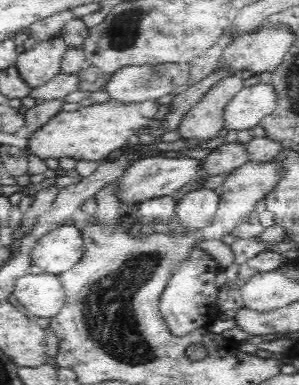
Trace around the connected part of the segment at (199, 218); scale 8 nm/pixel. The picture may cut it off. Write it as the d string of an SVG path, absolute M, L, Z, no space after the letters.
M198 188L177 203L175 213L186 228L204 230L213 222L220 200L216 190Z

